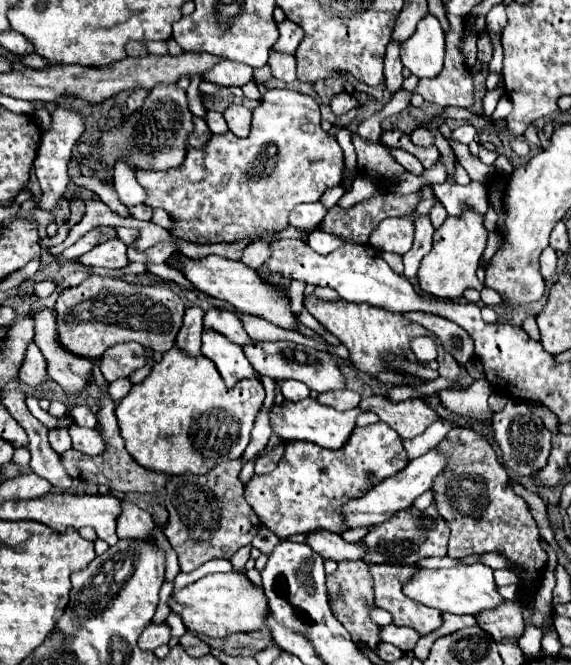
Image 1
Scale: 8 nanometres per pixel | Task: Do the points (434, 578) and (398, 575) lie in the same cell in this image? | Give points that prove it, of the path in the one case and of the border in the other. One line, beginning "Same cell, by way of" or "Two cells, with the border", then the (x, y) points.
Two cells, with the border (419, 568), (416, 574), (412, 575), (411, 580), (404, 583), (403, 592), (410, 599), (423, 603), (428, 607), (439, 609), (442, 613)

